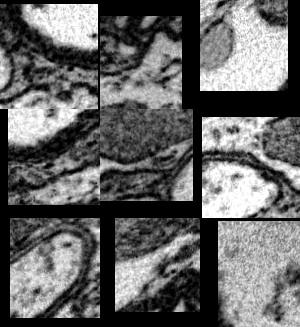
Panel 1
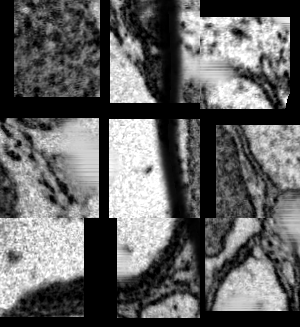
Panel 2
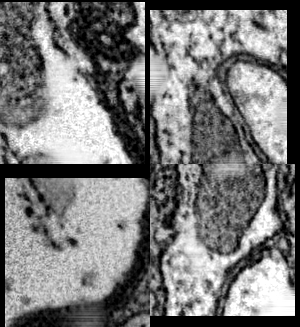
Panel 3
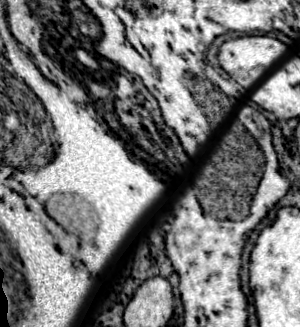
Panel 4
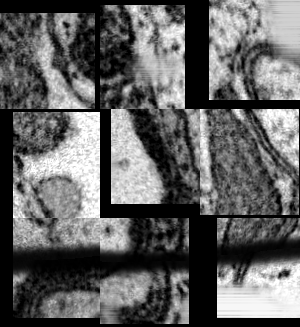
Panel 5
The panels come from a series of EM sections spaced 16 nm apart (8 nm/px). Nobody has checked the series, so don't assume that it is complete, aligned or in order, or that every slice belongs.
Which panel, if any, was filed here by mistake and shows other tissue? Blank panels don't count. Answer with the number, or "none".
none

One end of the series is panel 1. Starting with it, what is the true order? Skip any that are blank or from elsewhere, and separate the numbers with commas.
1, 4, 3, 2, 5

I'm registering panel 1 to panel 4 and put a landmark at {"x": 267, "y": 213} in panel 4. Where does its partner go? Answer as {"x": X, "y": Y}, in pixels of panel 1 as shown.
{"x": 272, "y": 173}

